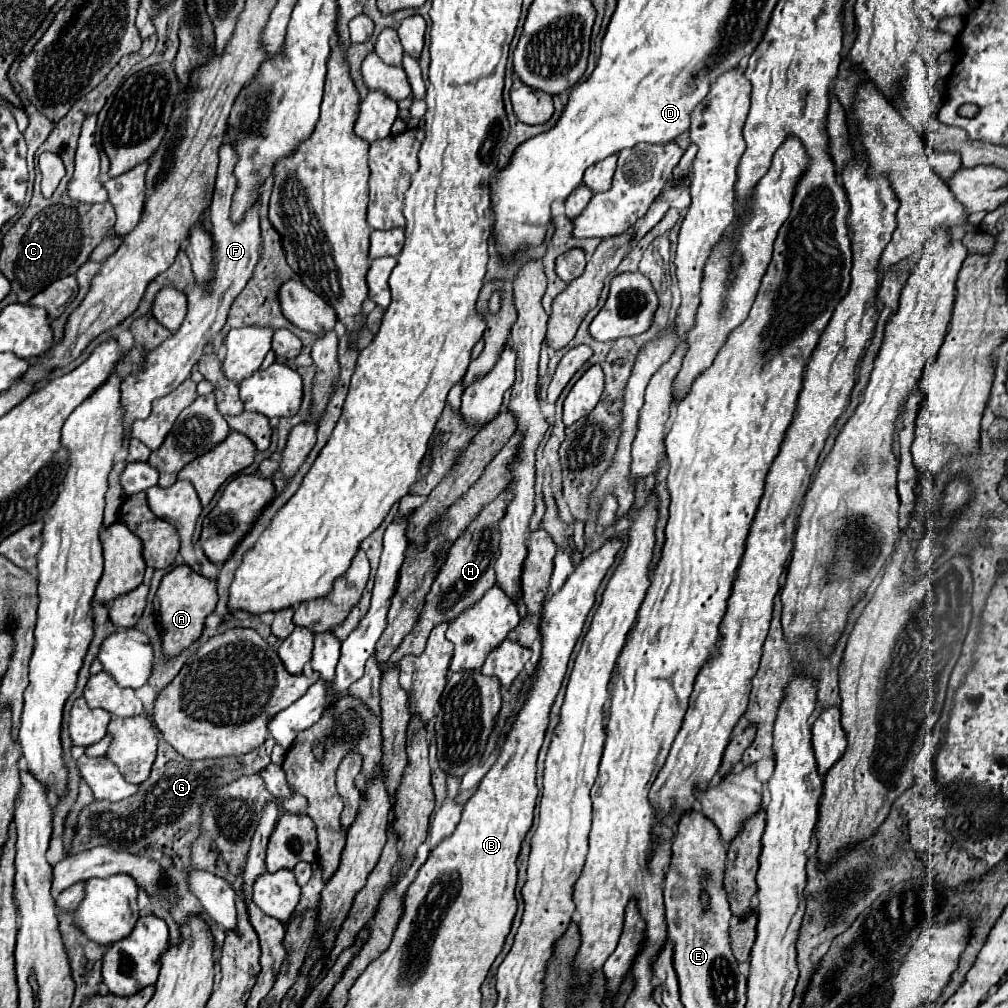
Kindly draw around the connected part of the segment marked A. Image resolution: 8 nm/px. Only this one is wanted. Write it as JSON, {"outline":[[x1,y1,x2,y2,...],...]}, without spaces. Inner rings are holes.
{"outline":[[179,564,175,570,163,576,159,590,155,594,153,606,155,606,153,610,157,616,157,624,161,628,163,654,167,658,175,658,201,638,205,620,217,606,217,586,213,580,207,580,201,574,195,574,187,564]]}

